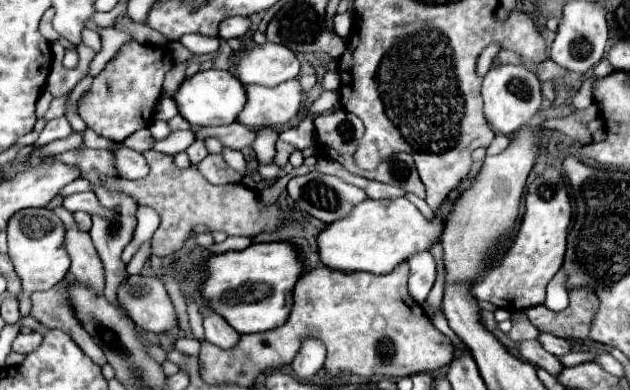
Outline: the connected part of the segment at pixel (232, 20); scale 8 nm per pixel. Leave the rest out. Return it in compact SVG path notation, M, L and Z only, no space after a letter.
M232 16L219 24L218 35L227 40L234 37L242 38L250 30L251 21L248 17Z

